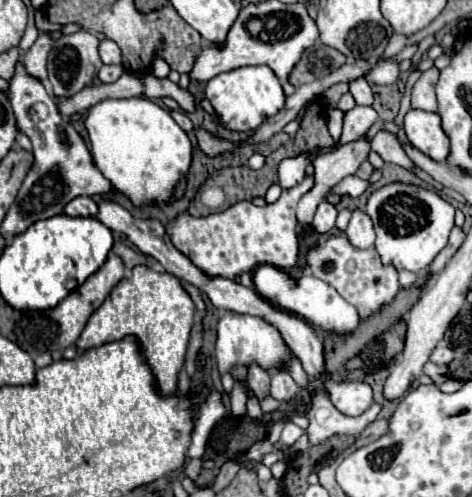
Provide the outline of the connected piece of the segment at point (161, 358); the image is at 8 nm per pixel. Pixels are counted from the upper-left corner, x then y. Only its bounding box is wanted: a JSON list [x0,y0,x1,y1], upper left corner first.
[75,266,195,394]

